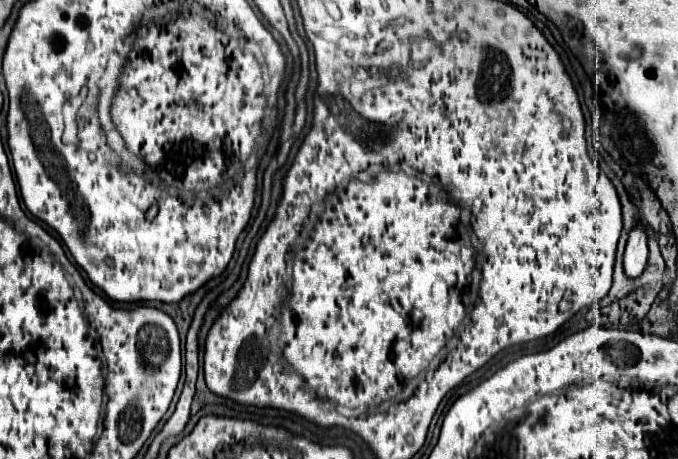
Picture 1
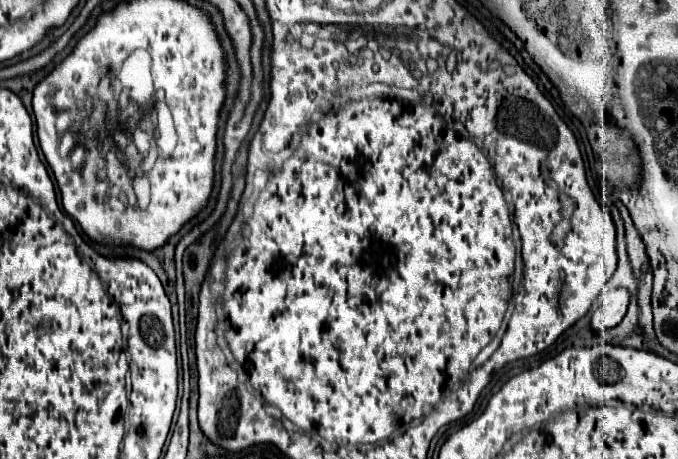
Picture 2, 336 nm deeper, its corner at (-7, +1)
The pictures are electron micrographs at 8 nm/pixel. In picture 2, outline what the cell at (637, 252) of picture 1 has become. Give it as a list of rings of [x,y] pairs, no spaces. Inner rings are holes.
[[[624,287],[606,291],[600,295],[600,307],[592,314],[591,327],[598,333],[604,333],[610,327],[616,327],[628,311],[630,291]]]

